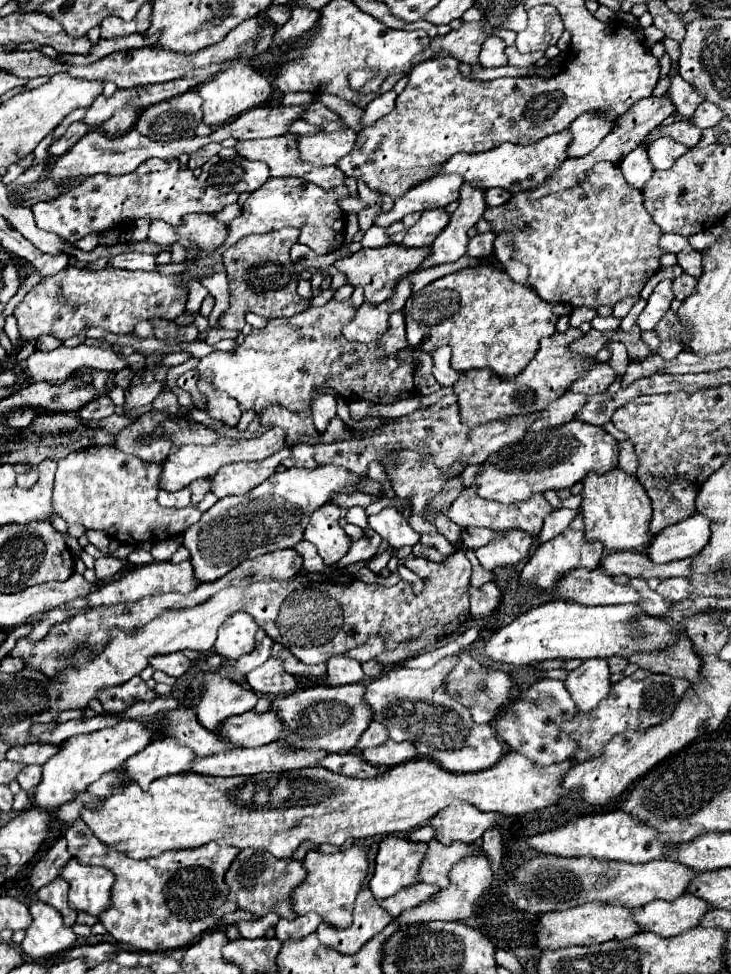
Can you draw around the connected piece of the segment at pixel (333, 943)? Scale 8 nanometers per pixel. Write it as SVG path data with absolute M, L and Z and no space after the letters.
M363 885L355 899L353 925L347 929L337 929L329 923L321 923L317 927L317 937L323 945L333 947L339 953L351 955L357 953L377 933L381 933L391 921L393 917L377 903L371 889Z

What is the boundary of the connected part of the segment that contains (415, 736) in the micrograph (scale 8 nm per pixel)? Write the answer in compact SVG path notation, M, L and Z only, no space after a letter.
M451 655L441 659L435 667L423 671L423 669L407 669L407 667L399 667L399 669L391 669L385 671L381 677L377 677L375 681L371 681L367 685L367 693L365 693L365 701L371 705L373 709L373 719L383 723L391 735L393 741L409 741L415 743L419 757L431 759L435 761L439 767L443 767L445 771L451 773L467 773L467 771L483 771L493 767L501 757L503 757L503 743L497 739L497 731L493 729L491 723L485 725L477 725L471 717L471 711L461 705L459 701L451 699L447 693L447 675L449 671L453 671L453 667L459 663L459 655Z

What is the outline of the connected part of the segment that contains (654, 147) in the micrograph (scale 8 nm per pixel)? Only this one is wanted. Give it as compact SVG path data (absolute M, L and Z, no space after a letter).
M659 137L657 141L651 143L649 151L649 161L653 163L653 169L669 169L681 155L687 153L687 147L677 143L671 137Z

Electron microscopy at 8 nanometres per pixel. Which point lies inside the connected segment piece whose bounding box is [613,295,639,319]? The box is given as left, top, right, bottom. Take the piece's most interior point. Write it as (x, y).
(625, 305)

